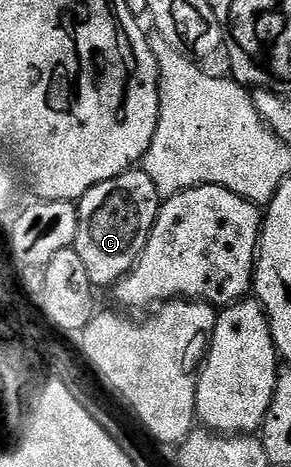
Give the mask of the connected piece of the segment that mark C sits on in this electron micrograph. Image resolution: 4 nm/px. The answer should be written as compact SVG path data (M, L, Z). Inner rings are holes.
M142 170L123 172L118 178L110 178L86 190L86 194L80 197L76 209L78 234L74 247L90 273L90 282L97 289L111 289L136 267L142 250L146 250L161 203L160 192Z

